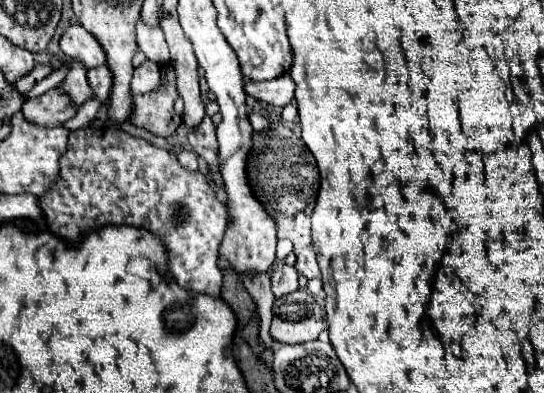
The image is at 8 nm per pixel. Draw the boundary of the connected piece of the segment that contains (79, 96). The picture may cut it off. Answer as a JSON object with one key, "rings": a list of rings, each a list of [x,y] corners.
{"rings":[[[79,60],[69,62],[69,72],[61,82],[61,90],[71,98],[75,108],[93,98],[93,90],[87,82],[87,68]]]}

